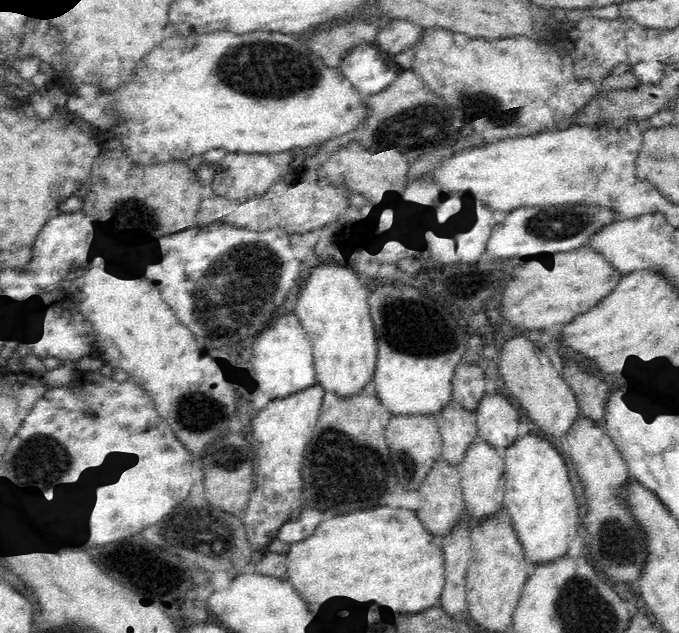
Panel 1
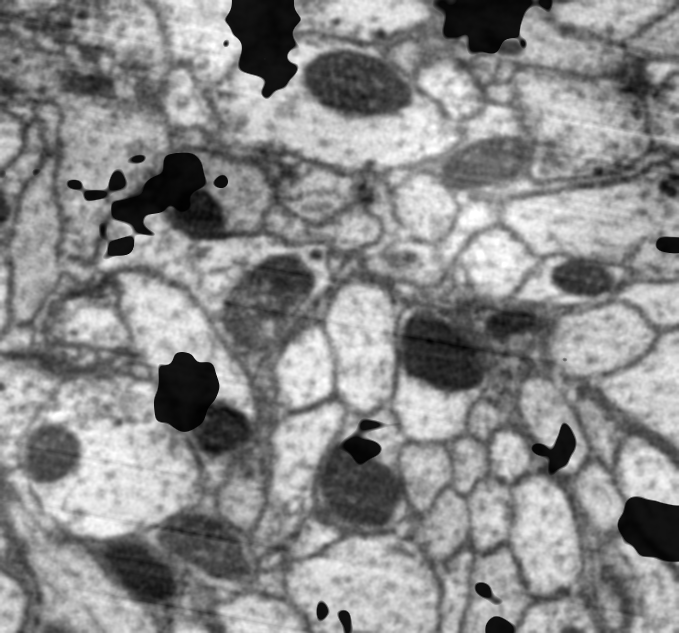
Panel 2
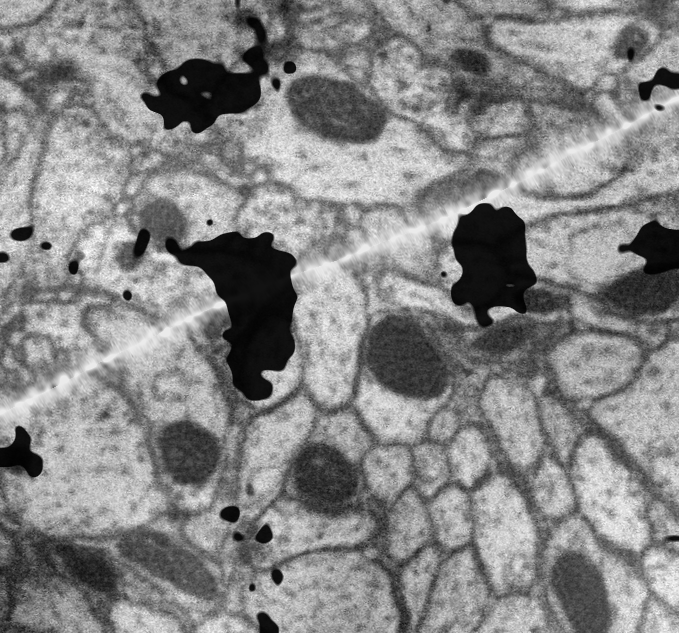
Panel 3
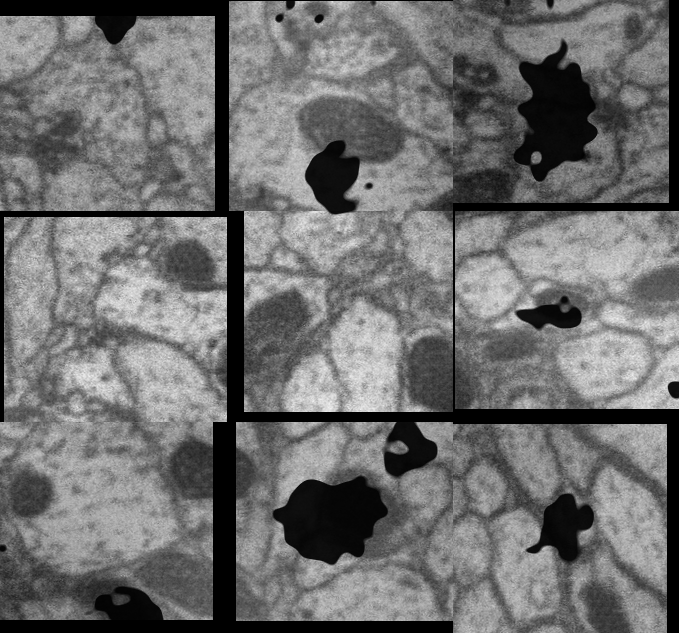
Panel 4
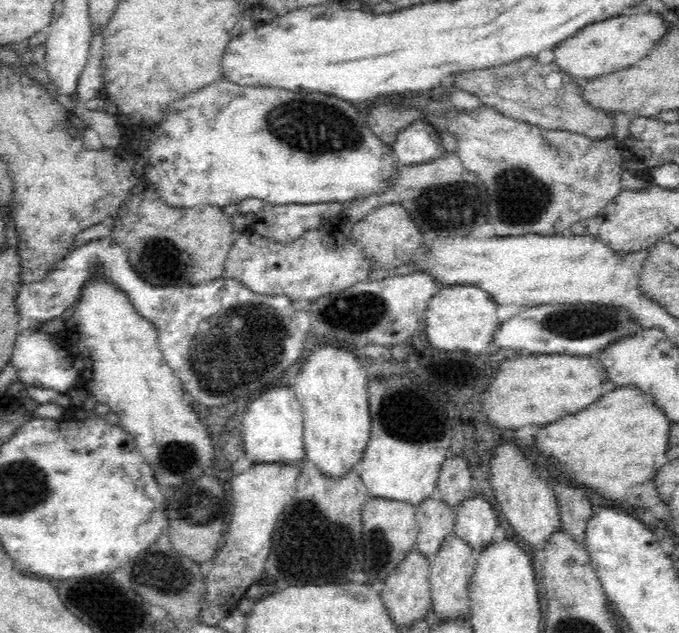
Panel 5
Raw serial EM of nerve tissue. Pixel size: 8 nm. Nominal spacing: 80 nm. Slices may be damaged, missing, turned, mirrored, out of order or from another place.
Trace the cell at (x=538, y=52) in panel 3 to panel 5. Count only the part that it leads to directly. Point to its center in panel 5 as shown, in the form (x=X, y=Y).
(x=600, y=48)

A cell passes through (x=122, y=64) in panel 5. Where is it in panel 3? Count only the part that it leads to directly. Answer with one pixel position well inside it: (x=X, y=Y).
(x=200, y=21)

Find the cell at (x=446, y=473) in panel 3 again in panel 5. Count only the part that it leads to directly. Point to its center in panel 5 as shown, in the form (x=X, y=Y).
(x=436, y=522)

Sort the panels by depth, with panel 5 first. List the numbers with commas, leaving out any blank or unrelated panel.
5, 1, 2, 4, 3

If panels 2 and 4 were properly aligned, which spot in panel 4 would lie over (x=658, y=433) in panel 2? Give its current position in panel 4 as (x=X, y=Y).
(x=636, y=473)

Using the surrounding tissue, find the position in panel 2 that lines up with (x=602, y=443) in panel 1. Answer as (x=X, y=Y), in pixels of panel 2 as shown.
(x=613, y=501)

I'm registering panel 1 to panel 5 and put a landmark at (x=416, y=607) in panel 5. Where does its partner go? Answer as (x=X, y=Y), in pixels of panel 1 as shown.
(x=453, y=523)

